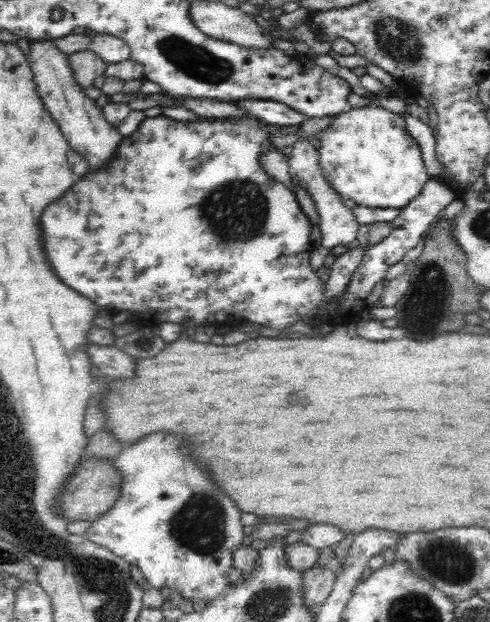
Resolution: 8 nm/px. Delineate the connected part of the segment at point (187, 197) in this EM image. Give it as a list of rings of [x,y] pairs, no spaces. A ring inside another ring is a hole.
[[[162,113],[146,117],[140,123],[136,132],[132,135],[125,136],[118,143],[117,150],[114,152],[114,159],[110,160],[109,164],[99,167],[99,169],[88,169],[81,177],[76,177],[73,185],[61,193],[57,199],[53,199],[53,203],[49,203],[49,207],[45,207],[41,211],[41,231],[43,231],[43,249],[47,255],[49,266],[57,278],[61,280],[67,287],[71,287],[72,291],[81,295],[83,298],[91,300],[99,307],[106,308],[111,314],[127,312],[129,320],[134,321],[138,327],[156,328],[157,325],[163,322],[177,323],[184,329],[188,327],[199,327],[205,325],[222,326],[226,324],[259,323],[265,328],[285,330],[291,326],[291,323],[299,321],[299,319],[307,319],[307,317],[317,317],[321,319],[321,323],[329,323],[332,327],[342,326],[343,324],[357,324],[361,320],[361,315],[367,310],[366,299],[370,296],[378,281],[384,281],[385,271],[387,267],[395,265],[402,261],[403,256],[409,249],[413,249],[419,243],[423,233],[436,220],[441,209],[445,209],[449,203],[456,199],[459,195],[453,191],[451,187],[445,183],[438,182],[435,179],[429,179],[425,182],[421,193],[413,198],[405,207],[400,208],[399,215],[389,223],[391,231],[385,239],[379,241],[375,245],[369,246],[362,262],[350,277],[346,285],[345,293],[341,298],[333,302],[333,305],[327,304],[324,294],[326,293],[326,283],[321,282],[316,271],[309,266],[310,252],[313,249],[309,234],[311,233],[311,223],[307,216],[299,207],[299,202],[291,190],[285,188],[268,175],[261,165],[261,157],[269,151],[275,151],[272,142],[273,135],[277,132],[281,133],[281,127],[277,125],[269,125],[259,121],[253,117],[221,117],[215,121],[207,121],[207,117],[198,116],[197,121],[175,120]]]

